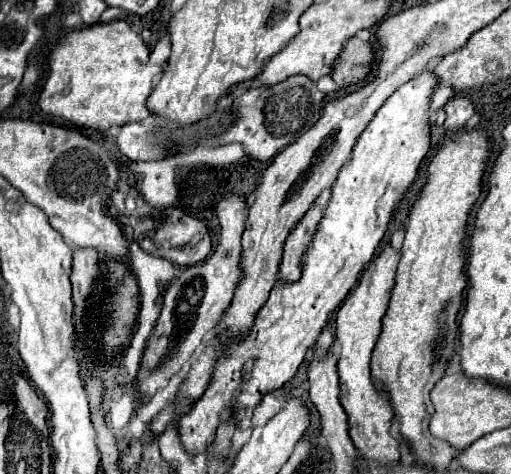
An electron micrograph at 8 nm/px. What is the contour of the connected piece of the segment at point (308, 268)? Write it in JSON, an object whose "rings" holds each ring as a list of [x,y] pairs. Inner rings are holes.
{"rings":[[[430,69],[414,75],[384,101],[376,117],[368,123],[352,149],[350,163],[342,167],[334,181],[332,199],[318,225],[314,243],[304,257],[302,279],[292,285],[274,285],[266,305],[258,311],[252,331],[240,343],[228,345],[226,355],[216,365],[208,391],[196,401],[190,413],[180,417],[180,437],[188,453],[210,451],[214,431],[226,409],[236,407],[244,411],[240,429],[248,429],[258,401],[296,375],[298,365],[328,325],[332,311],[340,307],[348,291],[356,285],[360,271],[372,259],[388,229],[394,207],[416,179],[418,167],[430,149],[428,109],[432,91],[438,85],[436,81],[438,77]],[[250,359],[254,367],[244,381],[242,365]]]}

